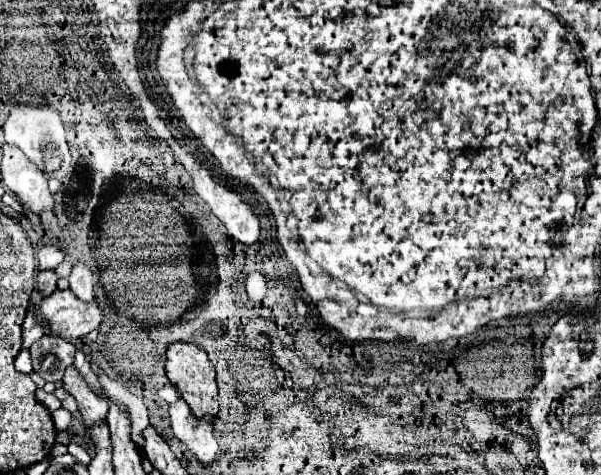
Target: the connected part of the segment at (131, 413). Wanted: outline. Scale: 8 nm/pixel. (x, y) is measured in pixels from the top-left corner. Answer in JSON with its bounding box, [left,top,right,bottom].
[90,361,150,447]

